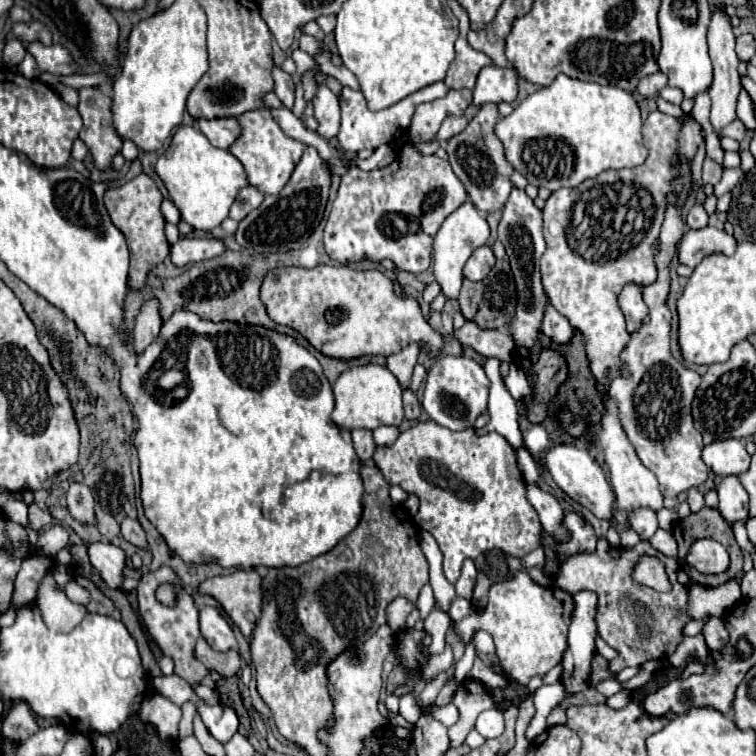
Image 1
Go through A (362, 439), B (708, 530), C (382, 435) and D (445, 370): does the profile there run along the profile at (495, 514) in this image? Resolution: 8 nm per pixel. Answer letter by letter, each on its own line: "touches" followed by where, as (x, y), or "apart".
A: touches (373, 453)
B: apart
C: touches (389, 444)
D: touches (446, 427)

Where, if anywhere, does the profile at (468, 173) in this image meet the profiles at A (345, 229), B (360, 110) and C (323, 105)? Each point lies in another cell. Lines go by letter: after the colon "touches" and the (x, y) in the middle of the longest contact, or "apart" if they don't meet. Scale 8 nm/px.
A: touches (458, 178)
B: apart
C: apart

